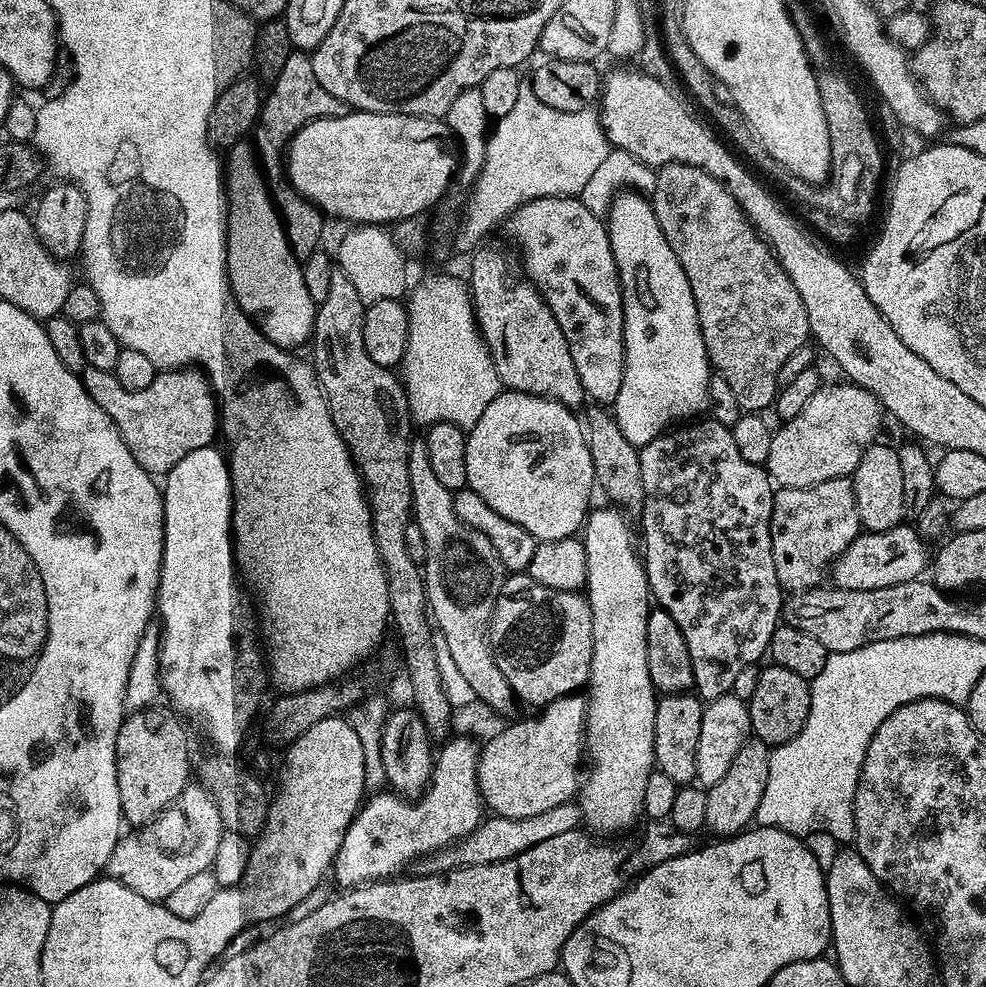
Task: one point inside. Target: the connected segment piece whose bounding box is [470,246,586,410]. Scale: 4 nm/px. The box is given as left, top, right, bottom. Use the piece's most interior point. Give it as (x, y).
(529, 350)

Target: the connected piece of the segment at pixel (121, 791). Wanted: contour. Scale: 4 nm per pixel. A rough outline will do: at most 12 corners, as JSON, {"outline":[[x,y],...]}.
{"outline":[[155,702],[118,730],[123,819],[139,826],[190,782],[185,721]]}

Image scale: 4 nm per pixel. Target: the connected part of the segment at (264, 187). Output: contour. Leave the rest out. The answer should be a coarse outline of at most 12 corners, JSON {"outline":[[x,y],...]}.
{"outline":[[253,145],[226,152],[228,281],[270,342],[318,304]]}

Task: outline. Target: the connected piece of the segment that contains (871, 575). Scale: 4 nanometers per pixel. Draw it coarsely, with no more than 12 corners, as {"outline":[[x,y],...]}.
{"outline":[[907,523],[865,532],[830,565],[831,583],[882,590],[919,580],[930,548]]}

